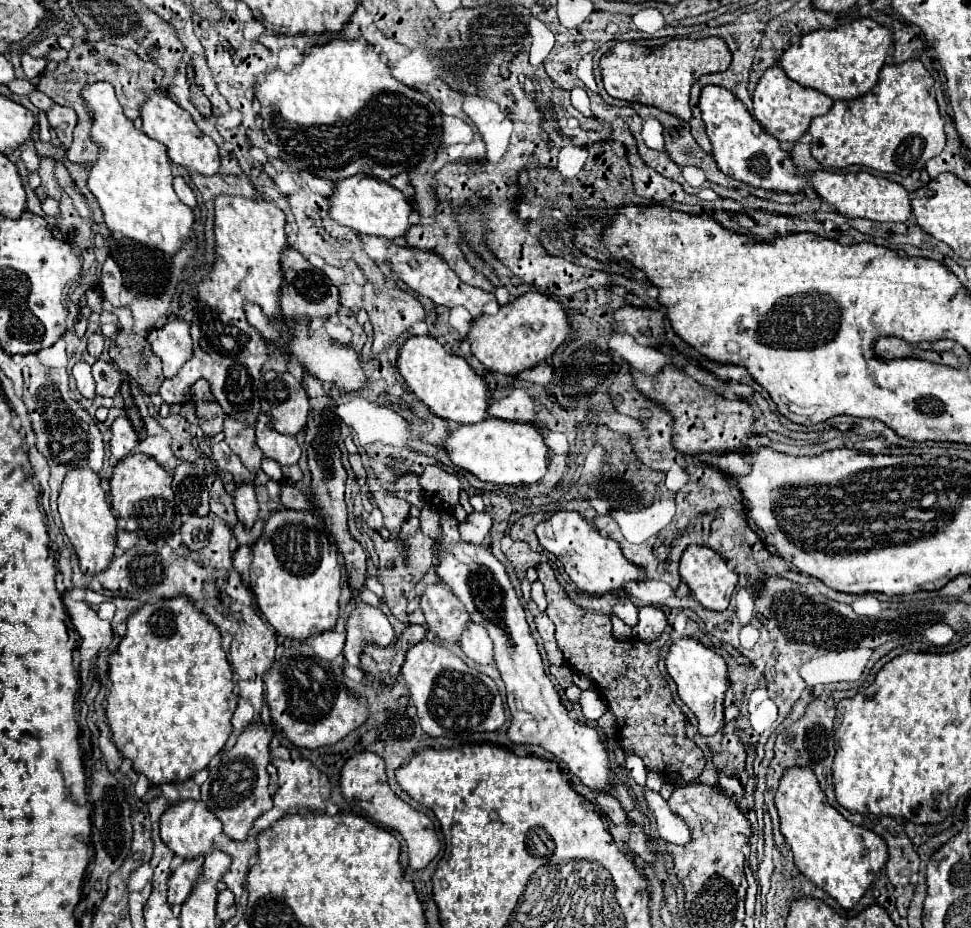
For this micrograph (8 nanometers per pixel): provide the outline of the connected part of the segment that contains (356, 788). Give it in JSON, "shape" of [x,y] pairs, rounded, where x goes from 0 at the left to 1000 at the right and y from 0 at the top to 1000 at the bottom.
{"shape":[[[382,809],[366,811],[355,822],[355,827],[351,831],[351,852],[353,852],[353,859],[357,863],[366,863],[378,876],[380,883],[384,883],[386,887],[390,887],[394,891],[405,891],[419,906],[421,932],[425,936],[436,936],[450,923],[454,908],[448,898],[446,885],[438,876],[423,872],[423,867],[413,863],[403,852],[403,848],[399,844],[399,835],[396,835],[396,820],[388,811],[382,811]]]}

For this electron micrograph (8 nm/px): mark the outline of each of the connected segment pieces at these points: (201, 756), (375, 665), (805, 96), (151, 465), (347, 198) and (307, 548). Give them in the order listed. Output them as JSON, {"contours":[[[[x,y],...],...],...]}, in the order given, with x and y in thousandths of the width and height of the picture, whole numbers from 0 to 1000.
{"contours":[[[[180,641],[180,645],[151,648],[145,656],[141,656],[137,663],[131,665],[131,682],[125,689],[120,702],[112,708],[112,732],[114,732],[114,745],[110,751],[110,777],[112,777],[114,790],[116,790],[116,798],[127,809],[127,814],[137,820],[137,829],[141,833],[147,833],[158,846],[176,844],[176,842],[191,842],[191,839],[199,837],[203,831],[211,829],[215,824],[215,820],[219,818],[219,814],[223,814],[232,805],[236,790],[240,788],[238,773],[244,764],[244,749],[240,745],[242,742],[240,723],[238,723],[234,706],[228,697],[226,680],[219,676],[219,671],[215,667],[209,667],[209,661],[199,654],[199,650],[197,650],[197,645],[193,645],[193,641]]],[[[419,673],[415,684],[411,684],[403,697],[378,697],[372,706],[372,721],[380,725],[386,734],[409,727],[417,712],[417,704],[425,695],[436,691],[438,684],[440,684],[438,676]]],[[[802,70],[792,72],[782,85],[780,96],[775,98],[775,126],[800,152],[821,152],[833,139],[835,128],[841,124],[850,124],[856,113],[858,107],[839,96],[829,96],[823,89],[815,87]]],[[[139,488],[125,495],[114,512],[114,542],[123,557],[129,559],[129,570],[139,572],[156,585],[170,583],[186,568],[186,555],[180,551],[180,536],[176,527],[176,510],[172,510],[160,495]]],[[[364,189],[357,193],[349,193],[343,199],[343,208],[339,210],[339,232],[349,242],[361,245],[366,251],[390,253],[401,260],[415,262],[419,247],[423,245],[423,221],[417,217],[417,210],[409,206],[405,199],[392,193],[384,193],[378,189]]],[[[289,548],[277,555],[273,561],[269,579],[258,587],[261,605],[256,609],[256,626],[263,639],[265,654],[269,663],[281,673],[281,678],[291,686],[316,689],[320,684],[339,680],[345,676],[349,663],[349,641],[351,641],[351,613],[347,605],[347,589],[341,585],[333,561],[318,551]]]]}

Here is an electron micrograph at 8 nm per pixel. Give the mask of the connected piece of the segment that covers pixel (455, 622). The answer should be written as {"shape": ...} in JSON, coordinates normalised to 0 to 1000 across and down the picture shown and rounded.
{"shape":[[[458,628],[442,630],[436,637],[434,658],[440,667],[440,676],[448,680],[454,691],[473,693],[483,663],[477,658],[477,650],[473,650],[471,641]]]}

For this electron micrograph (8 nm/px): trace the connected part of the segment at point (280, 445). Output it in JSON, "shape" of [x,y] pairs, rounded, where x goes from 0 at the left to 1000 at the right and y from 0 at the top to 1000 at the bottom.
{"shape":[[[271,443],[267,445],[267,452],[263,456],[263,467],[265,467],[265,480],[267,480],[267,484],[271,486],[273,492],[285,497],[287,501],[306,499],[306,495],[310,490],[310,484],[308,484],[304,471],[285,467],[279,460],[279,456],[277,456],[277,452]]]}

